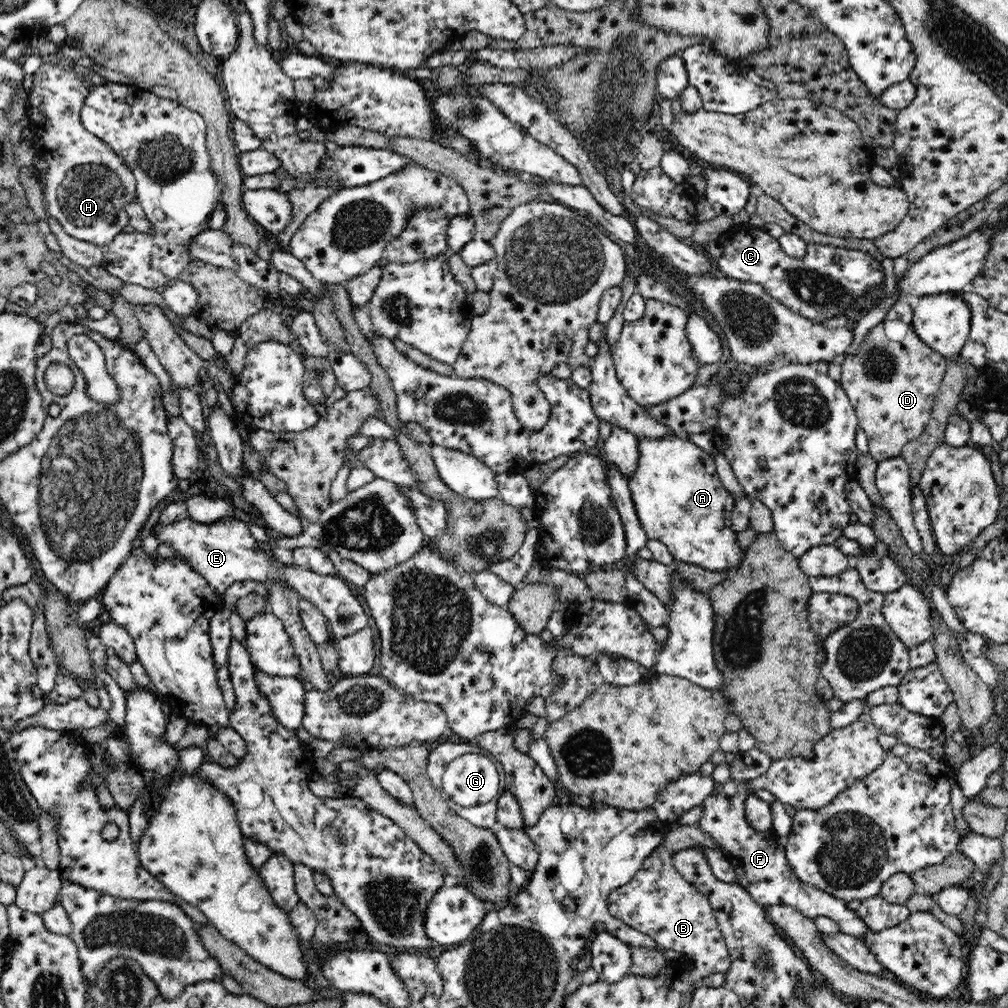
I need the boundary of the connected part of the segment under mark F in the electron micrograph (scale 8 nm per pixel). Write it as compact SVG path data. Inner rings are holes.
M730 778L726 784L716 785L714 792L706 796L704 802L702 802L703 813L697 823L702 831L706 831L708 836L714 839L714 842L720 843L718 848L722 850L724 856L730 861L732 867L734 867L736 884L746 889L752 899L763 907L786 904L795 908L798 912L801 912L806 918L815 919L816 917L828 917L840 925L842 933L864 940L865 936L870 932L870 928L866 926L866 923L861 918L856 916L855 912L852 912L847 907L847 903L827 892L817 889L808 882L805 883L800 880L792 870L792 867L789 865L788 859L786 858L784 842L780 843L778 838L775 838L773 834L769 834L769 831L760 832L759 830L754 830L750 824L748 824L748 821L746 820L745 800L750 795L754 795L755 791L750 794L750 791L746 789L747 784L748 781L737 783Z

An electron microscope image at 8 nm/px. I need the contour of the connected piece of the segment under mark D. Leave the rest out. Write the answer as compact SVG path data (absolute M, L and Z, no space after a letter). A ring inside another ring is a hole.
M897 300L883 320L862 340L854 355L846 355L841 364L841 385L854 407L859 426L869 442L869 453L878 462L901 456L902 448L918 438L928 426L934 398L948 363L948 358L922 342L912 326L913 309L905 301Z

